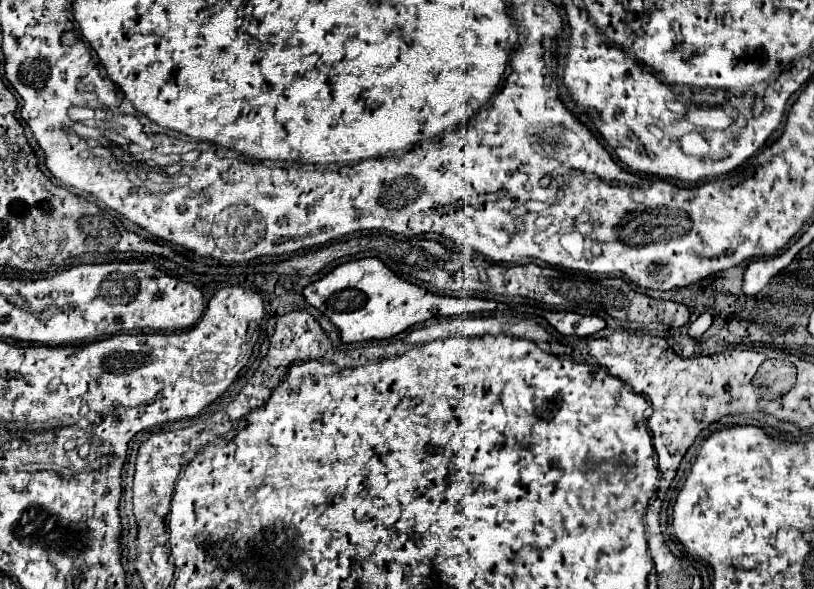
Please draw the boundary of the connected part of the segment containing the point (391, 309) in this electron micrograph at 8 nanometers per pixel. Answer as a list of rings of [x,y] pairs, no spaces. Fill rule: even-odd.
[[[363,258],[351,260],[335,270],[331,270],[325,278],[309,284],[303,290],[305,300],[321,310],[341,332],[341,340],[365,342],[365,340],[385,340],[391,338],[415,324],[421,324],[439,316],[457,316],[457,314],[483,314],[493,312],[499,304],[487,298],[453,298],[453,296],[437,296],[431,294],[403,278],[399,278],[393,270],[389,270],[379,258]]]

